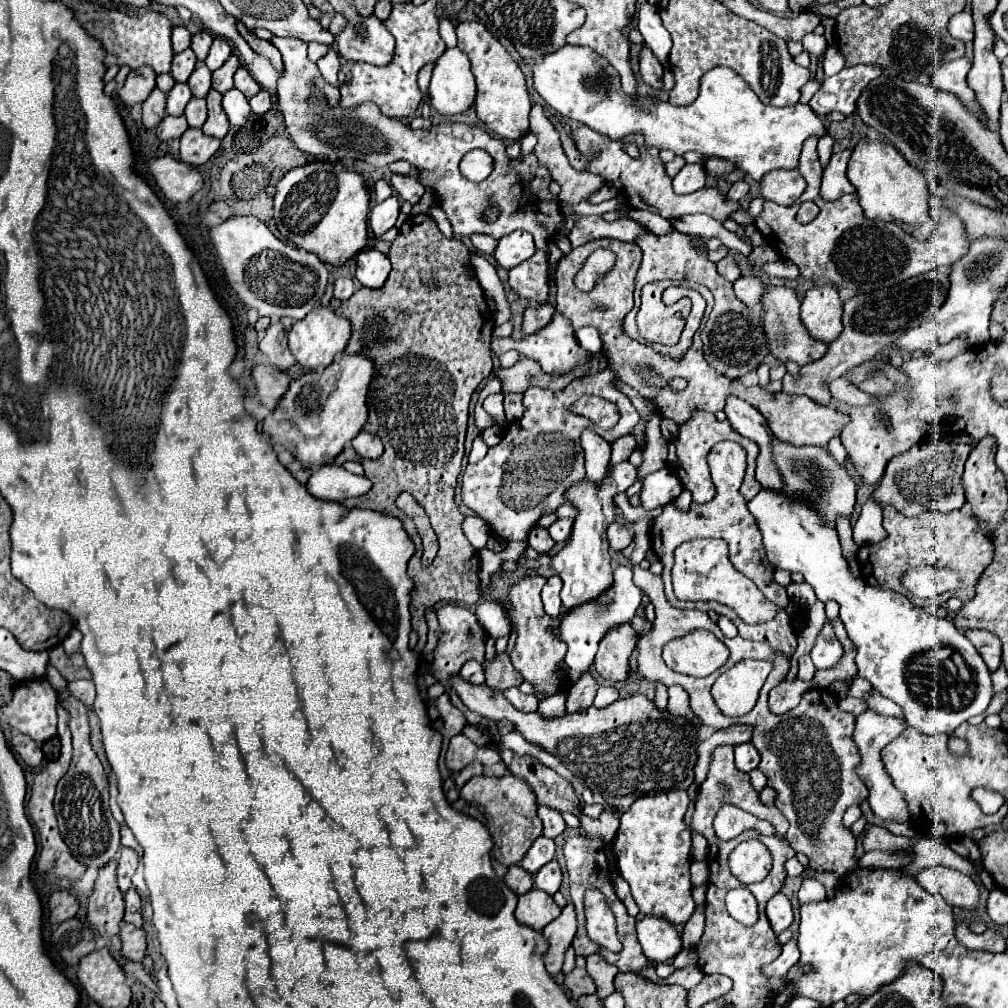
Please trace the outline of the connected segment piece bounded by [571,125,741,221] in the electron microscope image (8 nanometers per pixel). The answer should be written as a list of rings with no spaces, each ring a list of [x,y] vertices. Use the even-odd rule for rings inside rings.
[[[579,125],[575,129],[575,133],[571,133],[571,139],[575,141],[577,149],[591,159],[589,161],[589,171],[597,173],[597,175],[603,175],[607,185],[615,187],[621,195],[625,195],[627,199],[633,201],[635,209],[647,209],[647,211],[659,213],[665,219],[679,217],[679,215],[705,213],[705,215],[711,215],[717,221],[725,221],[729,217],[729,213],[733,213],[733,211],[737,211],[741,207],[737,201],[725,199],[717,187],[703,187],[703,189],[699,189],[699,191],[695,191],[691,195],[677,195],[673,191],[671,177],[665,173],[665,165],[659,159],[659,149],[647,149],[643,135],[639,135],[639,133],[625,137],[619,144],[619,140],[613,141],[613,139],[593,131],[587,125]],[[625,143],[635,143],[639,147],[639,151],[641,151],[641,157],[639,159],[631,159],[623,151],[623,144]]]

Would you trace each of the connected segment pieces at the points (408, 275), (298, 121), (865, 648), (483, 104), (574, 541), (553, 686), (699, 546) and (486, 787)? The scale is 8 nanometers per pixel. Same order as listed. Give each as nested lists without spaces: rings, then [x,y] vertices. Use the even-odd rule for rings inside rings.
[[[411,215],[405,219],[397,239],[391,245],[389,259],[393,269],[381,289],[361,287],[351,299],[343,303],[343,315],[353,325],[353,335],[345,353],[369,355],[375,363],[375,375],[369,389],[369,419],[365,425],[377,425],[375,433],[385,445],[385,453],[379,459],[361,461],[365,477],[373,481],[371,491],[361,497],[347,499],[343,505],[393,513],[395,499],[403,491],[409,491],[427,511],[431,527],[439,539],[439,553],[429,567],[421,567],[421,563],[409,563],[409,575],[415,581],[411,623],[421,637],[419,645],[415,647],[415,651],[421,653],[428,633],[425,609],[439,601],[453,601],[463,605],[475,605],[479,601],[479,553],[461,531],[465,517],[455,503],[455,485],[463,459],[469,399],[475,387],[493,371],[491,333],[495,323],[479,281],[465,271],[471,265],[471,249],[459,239],[447,239],[431,215]]]
[[[271,37],[269,43],[273,43],[283,57],[285,69],[277,81],[277,99],[283,109],[287,131],[297,149],[331,163],[365,161],[377,169],[383,169],[395,161],[407,161],[411,163],[411,175],[417,177],[421,185],[435,191],[437,201],[445,209],[455,235],[481,233],[491,235],[493,239],[501,239],[501,231],[523,229],[535,237],[537,249],[549,251],[545,241],[555,235],[563,217],[559,199],[549,193],[549,183],[553,181],[551,173],[539,165],[533,153],[527,157],[509,159],[501,139],[491,137],[481,127],[471,127],[465,123],[441,121],[429,129],[411,129],[399,119],[383,115],[375,103],[361,103],[357,109],[341,109],[339,89],[323,81],[317,65],[307,57],[305,41],[295,37]],[[311,85],[315,85],[315,89],[321,91],[321,95],[329,101],[329,111],[317,111],[317,107],[311,105]],[[473,149],[483,149],[493,157],[491,175],[479,183],[469,181],[459,171],[463,155]],[[515,183],[521,183],[519,191],[515,191]],[[489,207],[499,209],[495,223],[487,223],[483,219]]]
[[[761,491],[747,503],[747,509],[759,525],[769,563],[773,563],[773,567],[777,569],[803,573],[805,581],[815,589],[819,601],[839,603],[839,619],[843,621],[847,635],[857,649],[855,665],[859,669],[859,675],[867,679],[879,695],[895,701],[905,711],[909,727],[927,735],[951,733],[957,725],[987,709],[993,697],[991,673],[977,649],[949,619],[929,615],[925,609],[915,607],[905,595],[897,591],[871,587],[861,577],[853,577],[847,561],[841,555],[837,531],[827,527],[825,521],[805,501],[793,501],[787,495]]]
[[[477,21],[459,23],[457,37],[459,37],[457,47],[471,59],[471,71],[477,79],[475,99],[477,117],[487,125],[487,129],[491,129],[499,137],[519,139],[529,129],[529,111],[533,107],[519,65],[511,59],[505,47],[489,33],[489,29],[483,23]]]
[[[623,461],[613,467],[613,473],[611,471],[607,473],[603,485],[595,485],[589,479],[585,479],[577,483],[577,487],[571,487],[567,499],[579,509],[579,515],[575,517],[571,539],[553,557],[551,563],[551,569],[555,569],[557,575],[563,579],[563,589],[561,589],[563,611],[571,611],[579,605],[599,599],[599,595],[603,595],[613,585],[613,567],[609,557],[609,543],[605,535],[607,527],[613,523],[615,517],[615,505],[611,497],[617,491],[627,491],[635,483],[635,479],[637,479],[637,469],[629,461]]]
[[[527,575],[521,581],[517,581],[515,585],[511,585],[509,595],[507,595],[507,603],[511,603],[511,607],[513,607],[513,611],[509,613],[509,619],[517,631],[515,647],[509,653],[509,657],[511,657],[513,667],[523,675],[523,679],[531,681],[537,687],[539,699],[553,695],[565,687],[565,673],[559,667],[559,661],[565,659],[565,643],[553,635],[553,629],[557,629],[561,625],[561,619],[549,617],[543,611],[543,603],[539,597],[545,581],[547,579],[541,575]]]
[[[693,539],[677,547],[673,567],[673,587],[677,599],[683,601],[717,601],[731,607],[739,619],[749,625],[763,623],[775,617],[777,607],[757,589],[757,585],[741,575],[729,561],[727,543],[723,539]]]
[[[479,775],[479,777],[469,779],[461,787],[459,793],[461,793],[461,797],[465,801],[477,801],[485,809],[485,813],[495,821],[493,857],[499,863],[507,865],[507,867],[519,865],[521,859],[525,857],[527,849],[533,845],[533,841],[543,831],[543,823],[537,817],[535,793],[531,791],[531,787],[525,781],[521,781],[521,779],[513,777],[513,775],[507,775],[507,777],[485,777],[485,775]]]

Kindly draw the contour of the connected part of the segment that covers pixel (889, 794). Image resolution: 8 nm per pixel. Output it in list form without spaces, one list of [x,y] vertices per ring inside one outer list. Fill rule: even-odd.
[[[867,709],[865,713],[861,713],[855,721],[855,731],[853,731],[853,741],[857,745],[859,751],[859,765],[857,765],[857,775],[859,779],[867,785],[869,789],[869,805],[871,811],[877,819],[887,821],[887,819],[899,819],[899,821],[907,821],[909,819],[909,809],[907,803],[901,799],[901,793],[895,789],[889,775],[886,773],[884,765],[881,760],[881,750],[887,743],[891,743],[895,737],[899,737],[903,733],[905,725],[901,719],[889,719],[877,711]]]

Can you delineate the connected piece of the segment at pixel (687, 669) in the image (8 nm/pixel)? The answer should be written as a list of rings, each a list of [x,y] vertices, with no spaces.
[[[693,631],[683,639],[673,639],[663,648],[663,661],[677,673],[707,677],[725,665],[729,649],[709,631]]]

